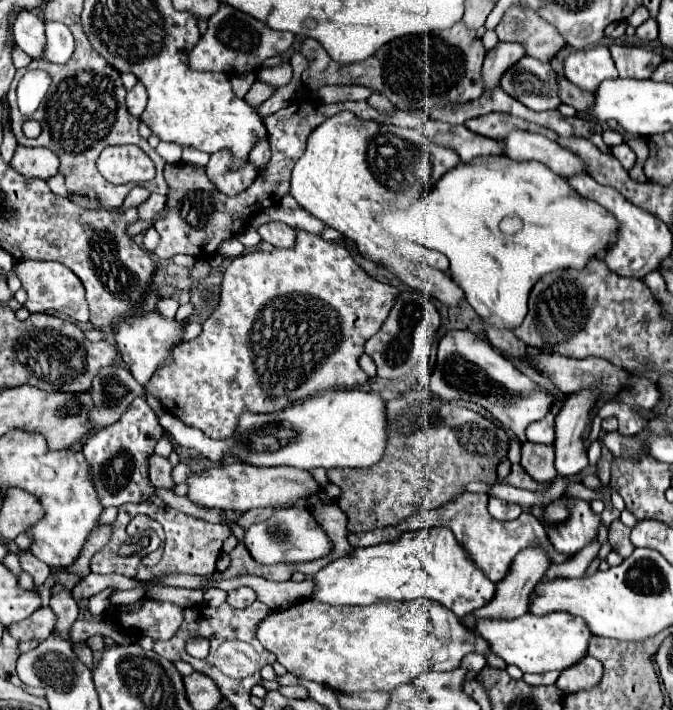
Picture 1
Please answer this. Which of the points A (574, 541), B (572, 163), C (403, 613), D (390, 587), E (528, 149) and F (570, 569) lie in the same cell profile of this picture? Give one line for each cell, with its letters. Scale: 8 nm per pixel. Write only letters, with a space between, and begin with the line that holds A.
A
B E
C
D
F

